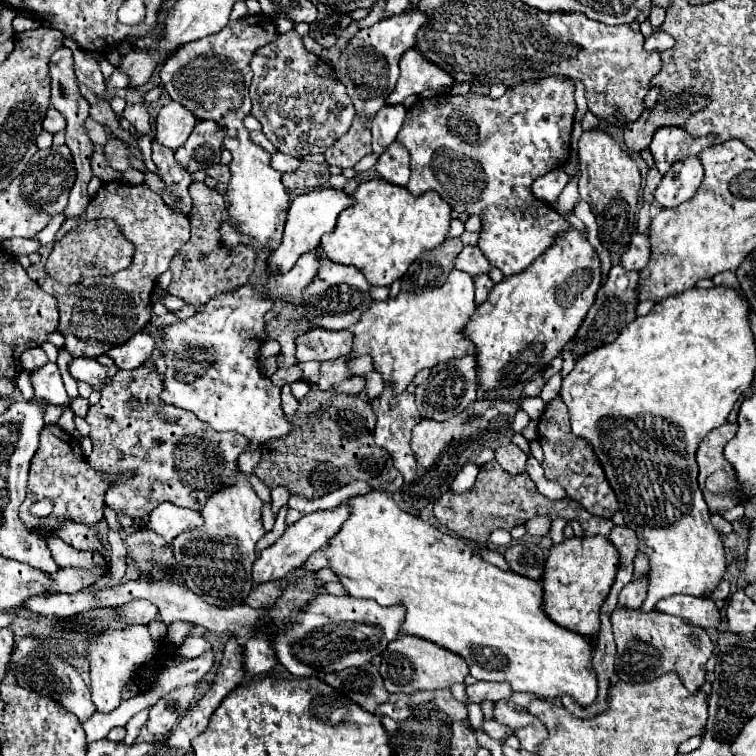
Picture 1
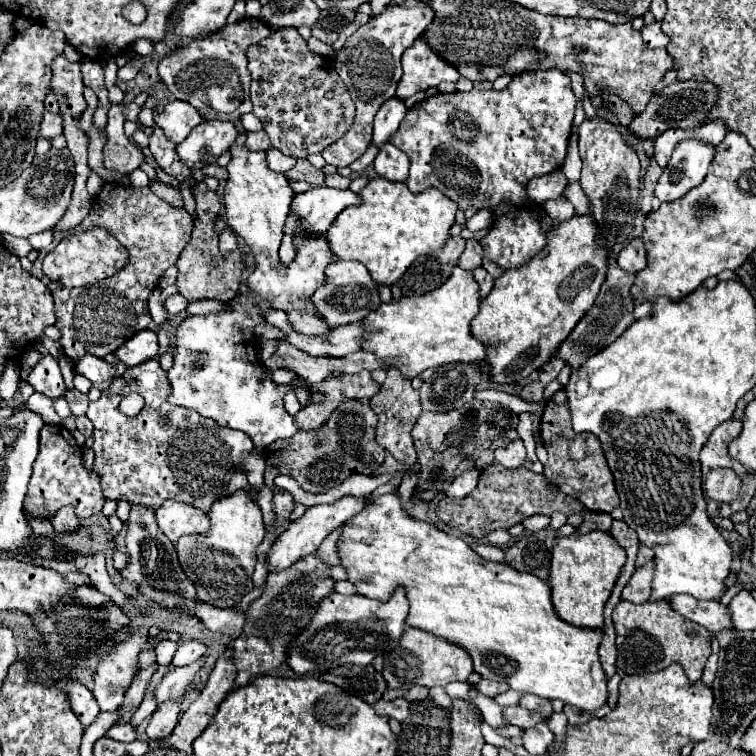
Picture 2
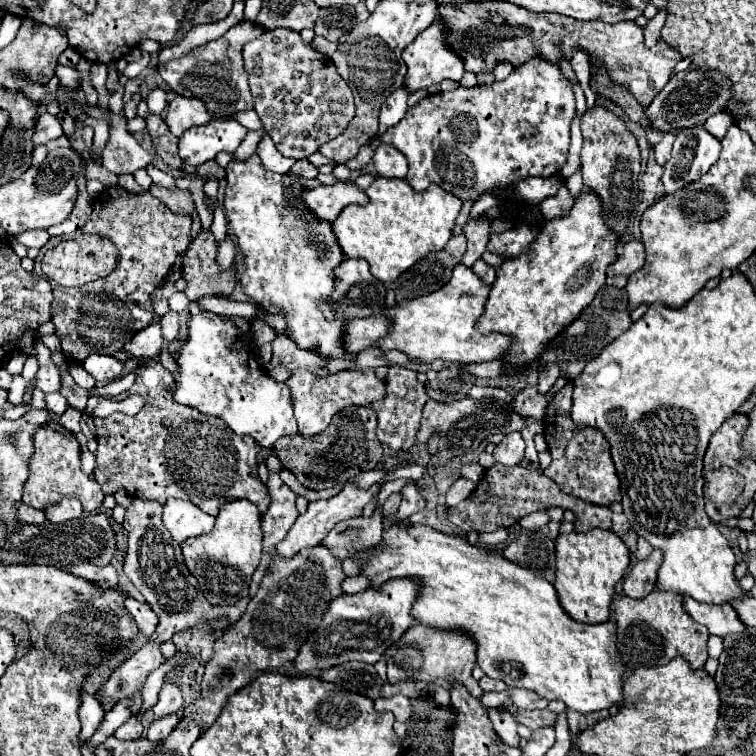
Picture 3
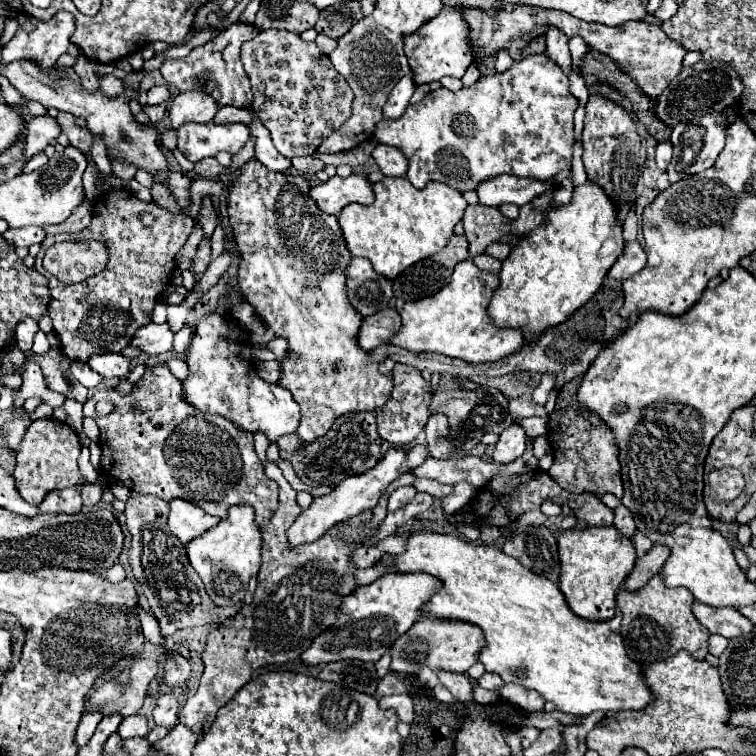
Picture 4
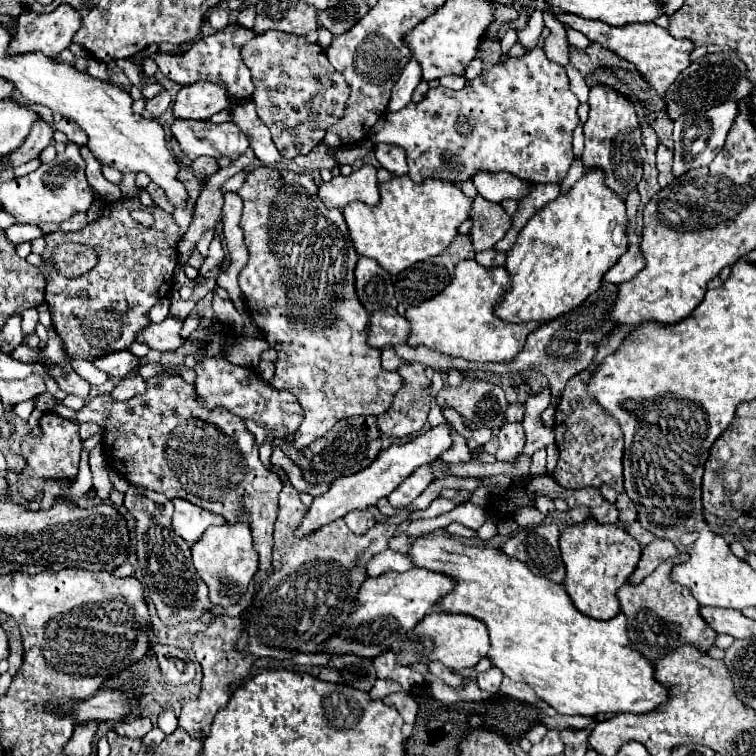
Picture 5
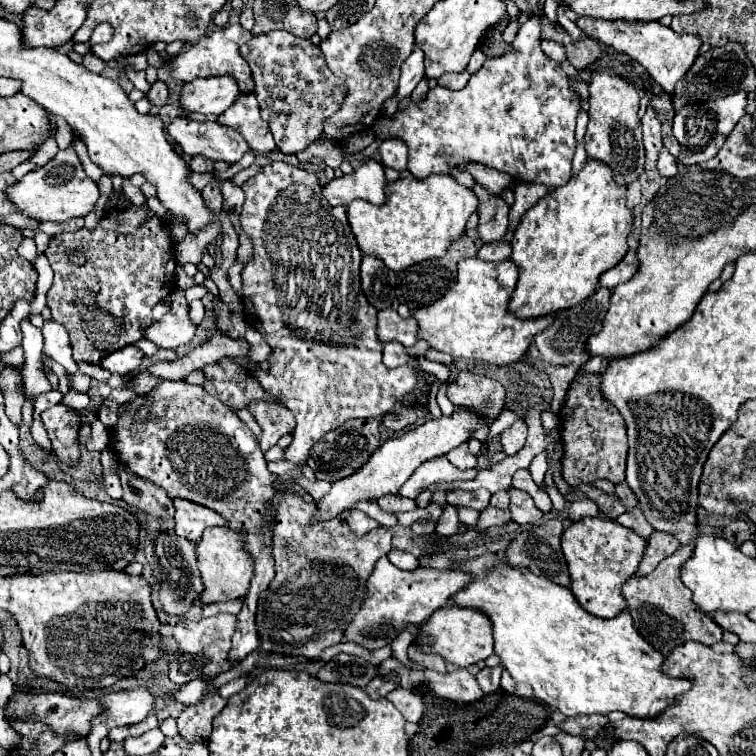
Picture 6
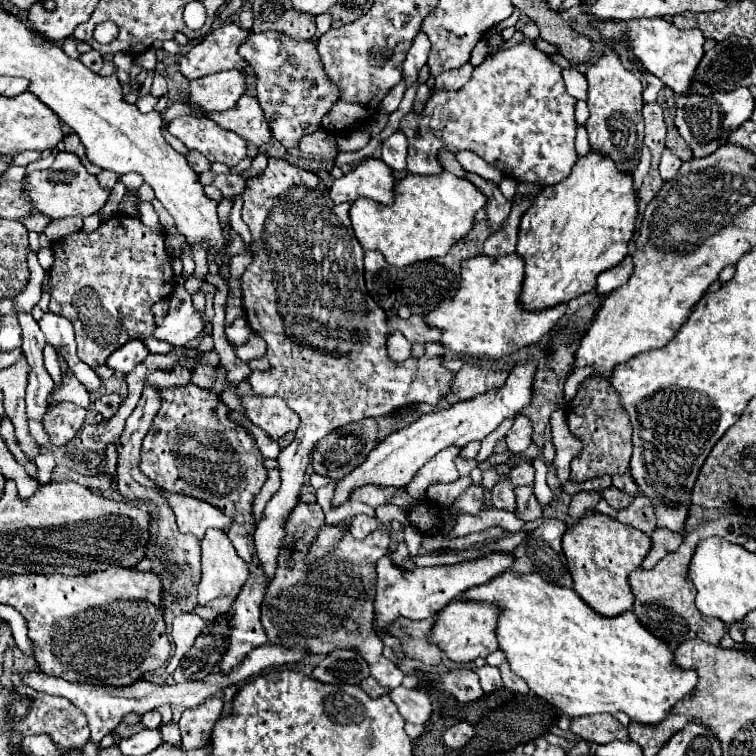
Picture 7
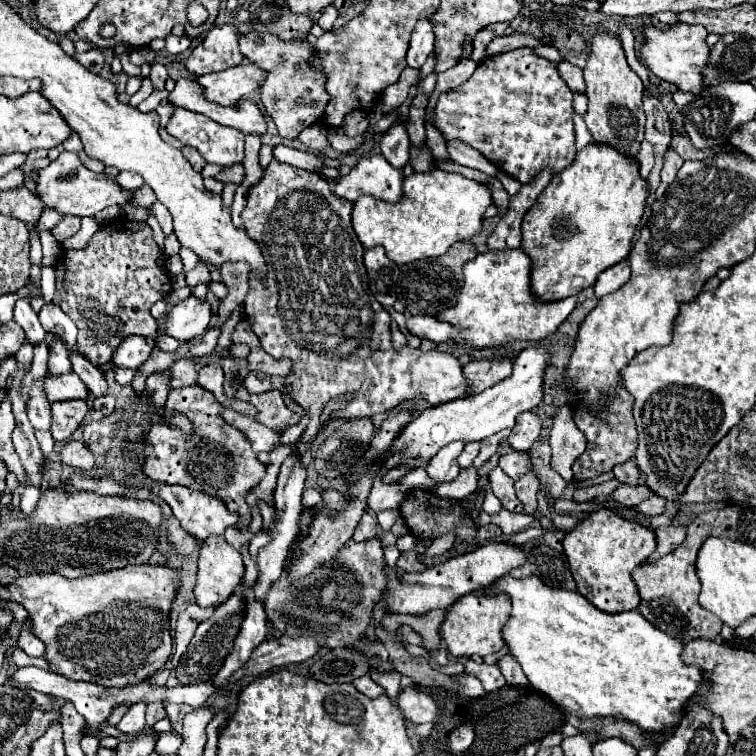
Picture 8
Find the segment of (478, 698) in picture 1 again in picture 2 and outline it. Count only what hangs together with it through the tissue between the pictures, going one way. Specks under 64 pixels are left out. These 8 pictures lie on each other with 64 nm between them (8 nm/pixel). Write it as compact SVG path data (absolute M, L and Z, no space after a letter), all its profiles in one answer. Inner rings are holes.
M480 680L476 686L478 686L478 690L484 696L490 696L490 698L508 690L508 684L506 682L494 682L494 680Z

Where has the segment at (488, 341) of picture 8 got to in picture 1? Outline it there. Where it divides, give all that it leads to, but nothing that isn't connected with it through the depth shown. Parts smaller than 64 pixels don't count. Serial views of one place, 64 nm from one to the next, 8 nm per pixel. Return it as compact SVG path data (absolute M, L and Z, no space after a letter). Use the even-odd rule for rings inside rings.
M452 270L446 284L440 288L422 294L400 292L396 298L386 302L374 302L362 314L362 318L348 328L354 332L352 352L340 360L324 362L316 386L320 390L328 390L336 382L342 382L350 376L346 360L354 358L356 354L368 354L374 360L374 370L384 376L384 382L392 382L394 392L404 392L420 370L432 368L436 362L448 362L448 358L460 358L460 354L476 356L476 346L472 346L472 340L468 340L464 334L464 326L474 312L474 280L462 270Z

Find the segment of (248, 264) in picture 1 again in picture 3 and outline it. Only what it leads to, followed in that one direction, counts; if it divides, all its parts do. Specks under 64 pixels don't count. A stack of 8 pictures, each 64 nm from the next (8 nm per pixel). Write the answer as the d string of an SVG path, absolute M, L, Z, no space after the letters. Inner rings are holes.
M202 230L186 250L182 276L188 280L184 294L190 300L198 300L208 294L226 296L234 290L234 268L222 272L216 264L216 252L218 246L214 242L214 236L206 230Z

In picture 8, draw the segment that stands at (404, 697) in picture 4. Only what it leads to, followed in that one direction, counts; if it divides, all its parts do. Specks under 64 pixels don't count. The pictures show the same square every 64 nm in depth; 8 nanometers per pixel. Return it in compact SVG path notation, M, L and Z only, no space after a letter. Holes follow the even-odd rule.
M402 688L398 696L398 708L404 712L404 716L416 724L422 722L436 722L438 718L438 706L436 702L424 694L410 688Z

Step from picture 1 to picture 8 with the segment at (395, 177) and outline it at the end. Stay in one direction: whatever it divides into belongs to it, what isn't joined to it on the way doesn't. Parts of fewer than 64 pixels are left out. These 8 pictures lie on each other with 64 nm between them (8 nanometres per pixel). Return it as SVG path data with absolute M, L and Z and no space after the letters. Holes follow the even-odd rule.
M402 122L392 124L378 140L382 156L392 162L392 166L402 168L410 158L410 140Z

